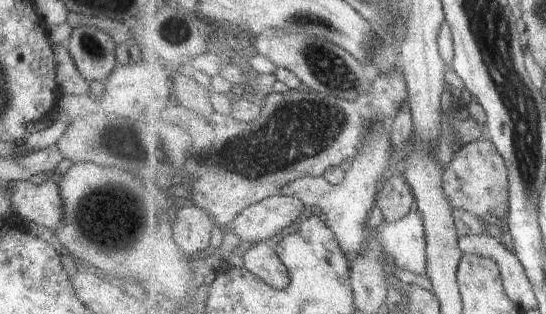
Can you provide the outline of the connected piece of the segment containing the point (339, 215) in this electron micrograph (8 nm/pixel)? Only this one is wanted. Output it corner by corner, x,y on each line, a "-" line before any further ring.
380,122
372,126
364,151
345,171
346,176
341,185
331,185
324,175
305,176
280,189
279,195
281,196
301,198
301,201
304,201
307,206
317,205
320,207
327,217
328,223
331,223
330,228
350,263
354,262
354,259
364,250
366,239
369,237
367,221
371,210
377,205
377,181
381,179
381,175
385,171
389,169
396,171
391,165
388,125
385,122

